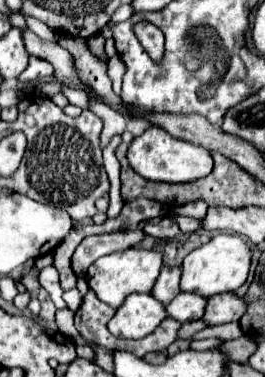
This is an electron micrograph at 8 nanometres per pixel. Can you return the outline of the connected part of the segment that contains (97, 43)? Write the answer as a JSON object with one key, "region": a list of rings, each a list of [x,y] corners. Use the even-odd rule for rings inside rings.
{"region":[[[99,33],[99,35],[91,37],[91,39],[87,39],[87,45],[89,45],[89,51],[97,55],[97,59],[103,59],[105,63],[109,63],[109,57],[107,57],[107,53],[105,53],[105,49],[103,49],[103,41],[105,41],[105,39],[103,39],[103,35]]]}

